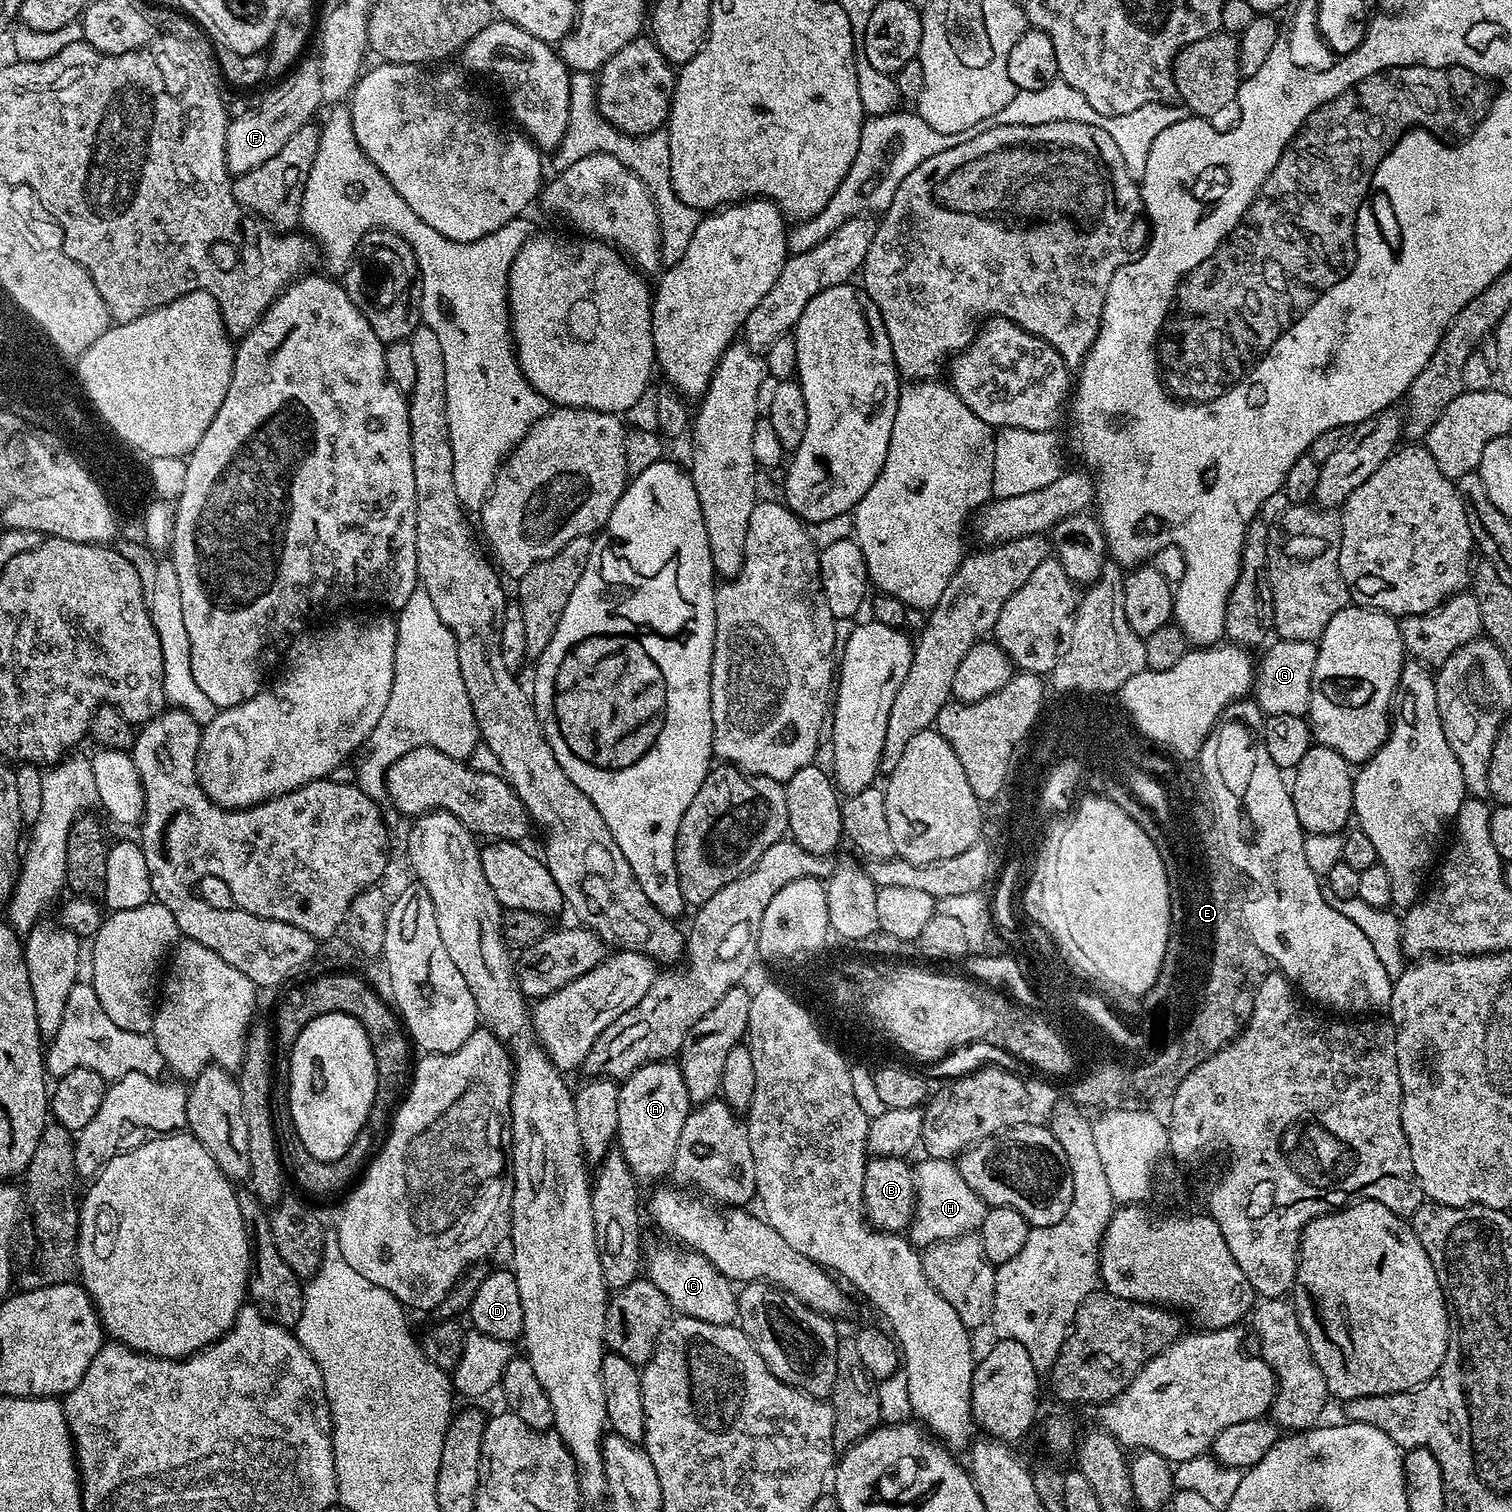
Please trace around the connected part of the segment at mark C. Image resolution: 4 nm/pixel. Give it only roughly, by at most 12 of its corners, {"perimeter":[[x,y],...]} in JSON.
{"perimeter":[[646,1252],[646,1279],[673,1313],[737,1319],[737,1289],[700,1252]]}

